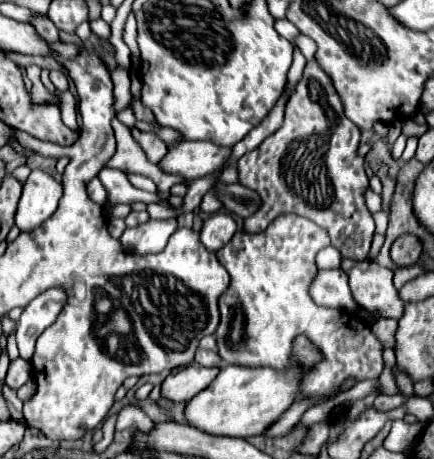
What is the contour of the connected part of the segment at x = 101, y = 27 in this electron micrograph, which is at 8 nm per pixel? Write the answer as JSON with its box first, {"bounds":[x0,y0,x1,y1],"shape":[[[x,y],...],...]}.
{"bounds":[89,18,111,38],"shape":[[[102,18],[91,20],[89,24],[91,24],[91,32],[93,32],[95,36],[99,36],[99,38],[110,37],[111,34],[110,25],[107,24]]]}

